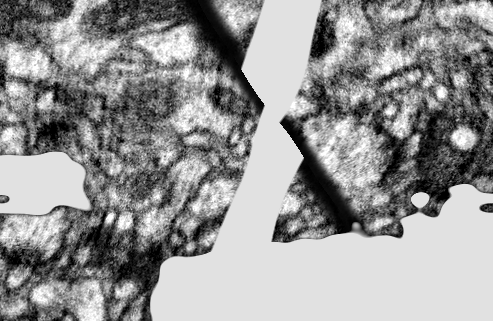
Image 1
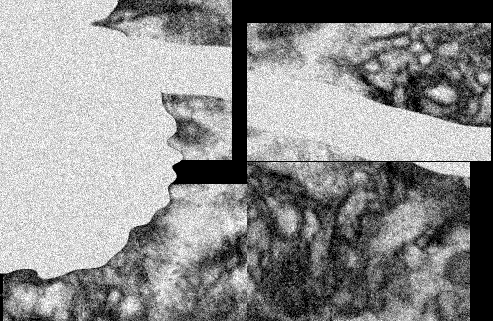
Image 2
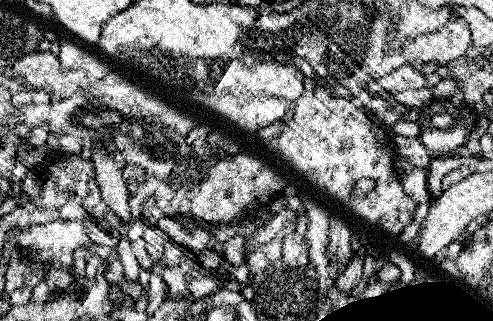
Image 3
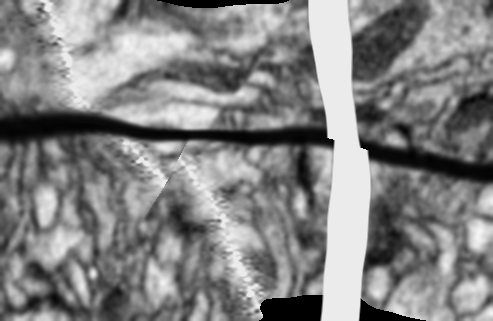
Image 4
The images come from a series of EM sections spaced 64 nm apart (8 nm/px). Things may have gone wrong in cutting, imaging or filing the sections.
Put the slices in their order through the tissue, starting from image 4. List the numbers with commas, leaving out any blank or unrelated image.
4, 3, 2, 1

